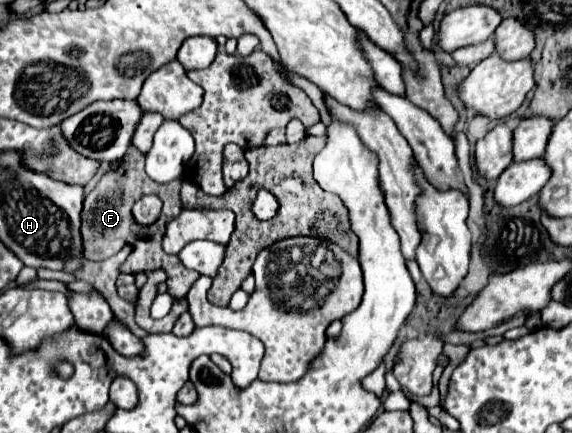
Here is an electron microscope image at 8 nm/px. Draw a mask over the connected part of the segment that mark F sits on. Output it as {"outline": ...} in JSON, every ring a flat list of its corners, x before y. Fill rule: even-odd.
{"outline":[[129,147,127,155,117,161,113,169,109,169,99,183,93,187,93,191,85,197,83,203,83,225,81,225,81,235,83,235,83,255,91,261,103,261,123,249,123,245,131,245,131,253,127,261,121,265,121,273,139,273,139,271,153,271,153,269,162,269,167,276,167,293,173,299,183,299,191,285,200,277,200,274,183,267,177,255,167,255,161,249,161,239,165,235,165,227,171,219,175,219,181,213,181,199,179,199,179,189,181,189,183,179,177,179,175,183,155,183,149,179,145,173,145,155,141,151,135,151,135,147],[129,191,137,191,137,199,143,195,157,195,163,201,163,211,159,219,153,225,139,225,133,219,133,199]]}

